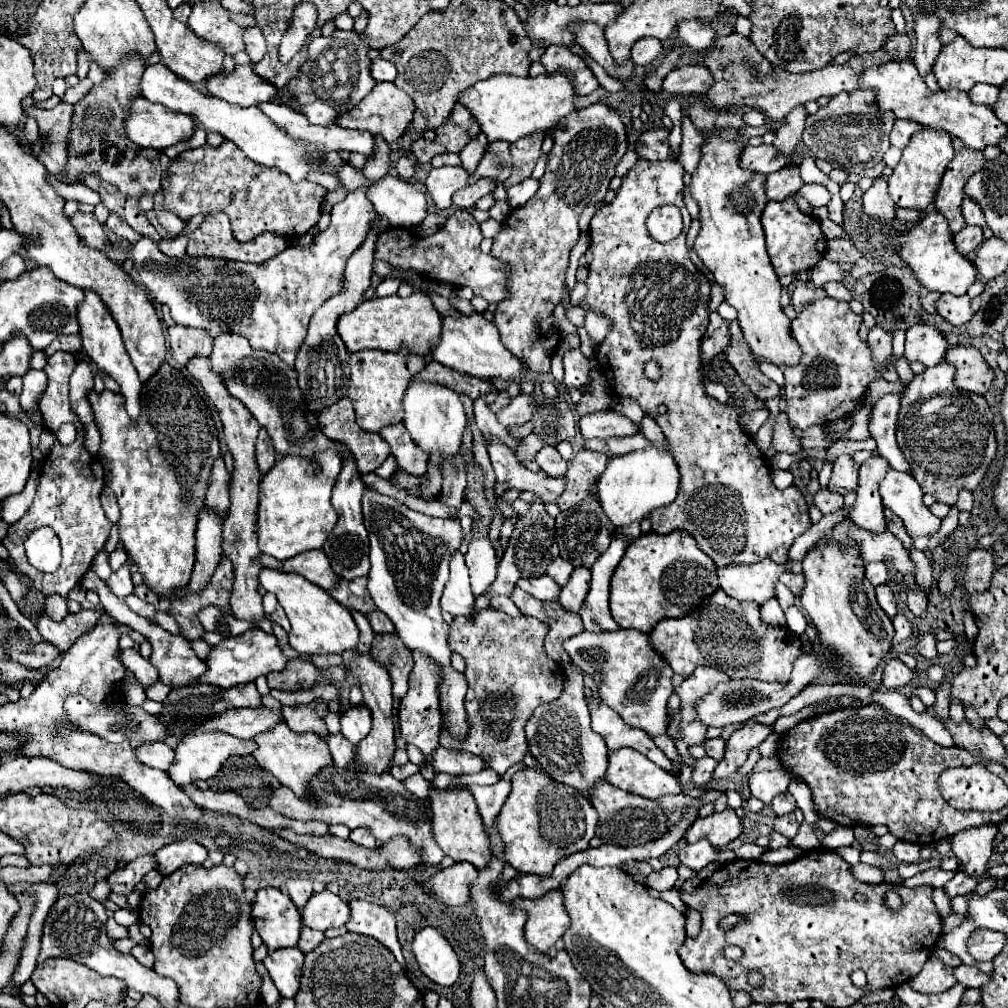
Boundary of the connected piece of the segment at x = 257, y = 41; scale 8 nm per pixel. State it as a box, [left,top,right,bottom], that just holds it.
[244,26,266,62]

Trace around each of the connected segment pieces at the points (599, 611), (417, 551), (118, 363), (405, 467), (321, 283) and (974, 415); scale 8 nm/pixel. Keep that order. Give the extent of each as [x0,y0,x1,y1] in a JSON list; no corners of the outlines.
[[580,534,628,632],[362,488,468,740],[76,290,142,418],[380,424,428,478],[110,188,378,366],[896,362,996,506]]

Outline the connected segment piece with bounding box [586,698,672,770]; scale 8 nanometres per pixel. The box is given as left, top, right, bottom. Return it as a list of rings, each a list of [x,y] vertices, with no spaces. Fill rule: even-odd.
[[[586,698],[588,700],[588,708],[590,708],[590,718],[592,718],[592,728],[596,734],[602,736],[602,740],[606,742],[608,750],[620,750],[622,746],[634,748],[640,754],[644,754],[648,760],[652,760],[654,764],[658,764],[664,770],[672,768],[672,762],[664,756],[662,750],[658,750],[652,742],[652,738],[648,734],[644,734],[638,728],[628,726],[618,712],[614,712],[612,708],[608,708],[602,700],[594,700],[594,698]]]

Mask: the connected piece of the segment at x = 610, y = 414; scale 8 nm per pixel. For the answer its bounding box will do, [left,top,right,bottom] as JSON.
[578,410,640,440]

